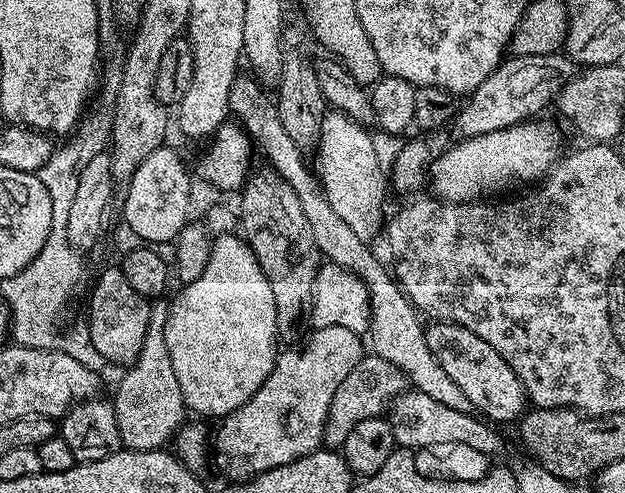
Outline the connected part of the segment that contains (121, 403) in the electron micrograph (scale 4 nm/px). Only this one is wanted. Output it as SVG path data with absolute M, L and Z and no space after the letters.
M159 299L152 304L149 328L141 352L121 379L111 404L117 417L120 444L128 451L156 451L164 448L184 422L187 410L181 397L173 361L165 342L169 305Z

